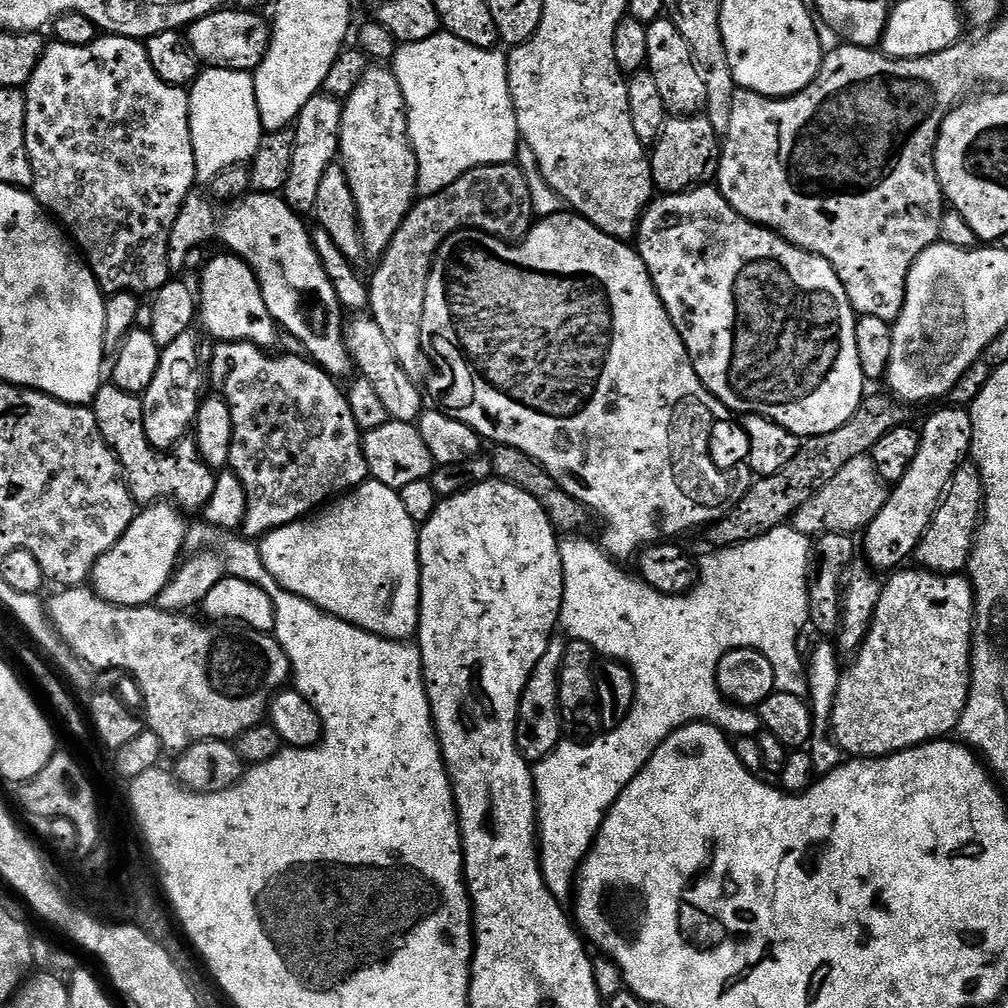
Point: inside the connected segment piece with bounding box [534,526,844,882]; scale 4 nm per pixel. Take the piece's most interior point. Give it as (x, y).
(754, 595)

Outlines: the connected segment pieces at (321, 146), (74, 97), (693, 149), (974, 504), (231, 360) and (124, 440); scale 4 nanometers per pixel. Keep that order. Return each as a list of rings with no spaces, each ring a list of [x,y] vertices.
[[[321,94],[310,98],[298,114],[292,132],[292,157],[290,174],[284,183],[283,198],[295,212],[312,214],[318,202],[318,185],[322,174],[338,156],[340,150],[340,122],[342,104],[337,97]]]
[[[111,34],[97,35],[94,42],[86,46],[70,46],[52,42],[45,47],[38,66],[30,74],[24,93],[24,149],[28,151],[28,161],[32,167],[32,187],[30,189],[40,207],[47,210],[58,221],[65,233],[74,241],[94,278],[105,293],[131,292],[133,294],[154,294],[170,279],[168,267],[168,235],[172,233],[174,222],[186,202],[186,198],[194,191],[197,183],[194,166],[194,146],[190,138],[190,102],[188,92],[173,84],[162,82],[158,74],[154,74],[154,66],[150,66],[148,49],[141,41],[132,40],[128,36]]]
[[[707,115],[674,116],[667,122],[658,138],[658,142],[651,149],[652,182],[655,191],[660,194],[673,192],[686,192],[690,188],[708,186],[717,179],[720,171],[720,149],[722,147],[721,133],[716,133],[716,128],[707,120]]]
[[[965,462],[954,470],[942,498],[932,515],[926,534],[922,534],[916,547],[914,560],[919,567],[930,572],[960,574],[967,569],[968,556],[972,553],[972,539],[976,536],[984,506],[983,479],[975,463]]]
[[[226,340],[215,345],[212,352],[212,380],[220,384],[219,395],[227,402],[230,410],[230,418],[233,420],[233,438],[230,442],[229,460],[227,467],[236,475],[238,482],[242,484],[242,490],[246,496],[246,514],[242,532],[248,538],[262,538],[267,532],[275,528],[281,528],[294,523],[319,509],[325,502],[358,487],[369,479],[364,447],[362,445],[362,433],[360,427],[354,422],[354,414],[350,414],[350,404],[343,387],[339,388],[337,381],[313,364],[311,360],[303,356],[290,356],[285,354],[269,354],[257,344],[251,344],[249,340]]]
[[[110,382],[101,383],[98,394],[91,405],[94,418],[98,422],[98,430],[102,430],[102,438],[112,447],[112,453],[118,458],[118,462],[124,471],[124,481],[128,483],[128,489],[137,505],[147,506],[157,502],[171,502],[185,513],[199,513],[209,502],[216,489],[217,473],[207,465],[199,453],[195,439],[183,438],[168,451],[160,451],[147,441],[143,430],[143,402],[141,397],[134,392],[118,390]]]

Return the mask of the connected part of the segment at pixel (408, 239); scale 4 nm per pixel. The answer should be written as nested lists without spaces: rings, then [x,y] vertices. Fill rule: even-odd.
[[[516,162],[478,166],[474,170],[462,174],[462,178],[458,178],[458,182],[450,182],[450,186],[446,186],[446,190],[433,196],[417,199],[413,204],[402,224],[398,226],[390,246],[386,246],[386,250],[378,257],[377,264],[380,265],[373,270],[372,280],[370,278],[367,281],[367,311],[372,320],[378,322],[378,327],[382,330],[382,335],[390,341],[390,346],[393,348],[398,362],[402,362],[402,370],[406,370],[406,374],[412,380],[423,381],[424,371],[429,371],[430,368],[422,350],[420,330],[422,328],[424,299],[426,298],[426,282],[430,278],[432,263],[442,241],[450,234],[463,228],[476,228],[480,232],[496,236],[499,240],[519,242],[531,230],[533,223],[530,186],[527,185],[526,174]]]

